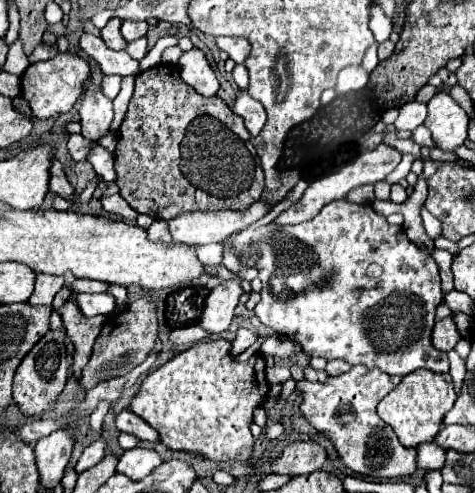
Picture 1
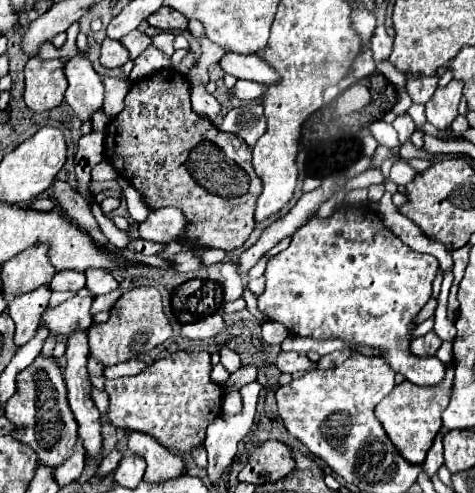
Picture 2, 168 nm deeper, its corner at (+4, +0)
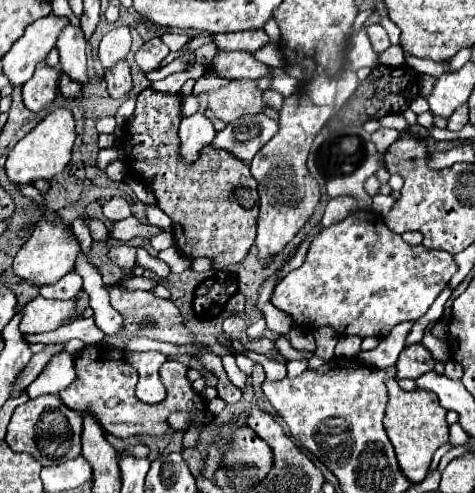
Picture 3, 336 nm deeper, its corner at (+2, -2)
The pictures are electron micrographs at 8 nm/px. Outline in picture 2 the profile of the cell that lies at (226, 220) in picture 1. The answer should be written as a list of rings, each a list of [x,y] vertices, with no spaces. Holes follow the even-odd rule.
[[[175,207],[155,209],[143,223],[139,223],[139,233],[145,241],[159,241],[159,243],[179,241],[183,231],[185,231],[185,215]]]

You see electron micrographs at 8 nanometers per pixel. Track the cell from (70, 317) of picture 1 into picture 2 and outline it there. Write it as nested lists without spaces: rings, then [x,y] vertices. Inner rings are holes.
[[[73,333],[73,337],[67,339],[63,379],[65,379],[65,385],[67,385],[69,407],[75,413],[75,419],[79,423],[79,445],[85,449],[85,453],[89,457],[97,457],[101,453],[101,413],[91,399],[91,381],[87,377],[87,357],[89,357],[87,333]]]

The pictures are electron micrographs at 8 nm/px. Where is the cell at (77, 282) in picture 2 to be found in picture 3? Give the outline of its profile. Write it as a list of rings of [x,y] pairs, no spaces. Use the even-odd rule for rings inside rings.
[[[71,271],[57,283],[41,287],[39,293],[47,299],[75,299],[75,295],[81,291],[81,283],[81,277],[75,271]]]

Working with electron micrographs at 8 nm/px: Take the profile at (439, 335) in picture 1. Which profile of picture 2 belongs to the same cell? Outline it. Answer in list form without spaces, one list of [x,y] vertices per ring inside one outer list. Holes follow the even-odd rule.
[[[429,331],[427,335],[413,339],[409,345],[409,351],[415,357],[431,357],[439,349],[439,345],[441,345],[441,339],[435,335],[435,331]]]

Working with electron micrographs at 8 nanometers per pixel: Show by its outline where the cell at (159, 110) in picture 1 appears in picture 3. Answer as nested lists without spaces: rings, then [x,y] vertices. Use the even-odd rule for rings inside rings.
[[[143,89],[137,97],[135,113],[131,115],[125,127],[125,139],[117,139],[119,147],[131,143],[131,155],[123,161],[131,169],[131,177],[147,189],[153,191],[157,199],[157,207],[165,211],[173,221],[173,237],[175,247],[187,259],[209,257],[215,263],[215,270],[221,270],[227,265],[239,263],[247,257],[251,245],[255,243],[257,233],[257,213],[259,213],[259,193],[257,181],[253,179],[249,165],[239,157],[231,155],[225,149],[215,149],[213,145],[205,145],[201,157],[193,163],[183,163],[179,153],[179,123],[181,123],[181,95],[179,93],[161,93],[155,89]]]

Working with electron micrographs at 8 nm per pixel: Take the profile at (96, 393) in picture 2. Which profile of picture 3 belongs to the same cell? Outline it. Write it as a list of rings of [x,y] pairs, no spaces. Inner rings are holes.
[[[59,353],[55,355],[41,371],[41,375],[27,387],[27,395],[29,399],[39,397],[43,393],[59,393],[63,391],[63,387],[67,387],[69,383],[73,383],[76,379],[75,365],[73,365],[75,357],[69,353]]]

